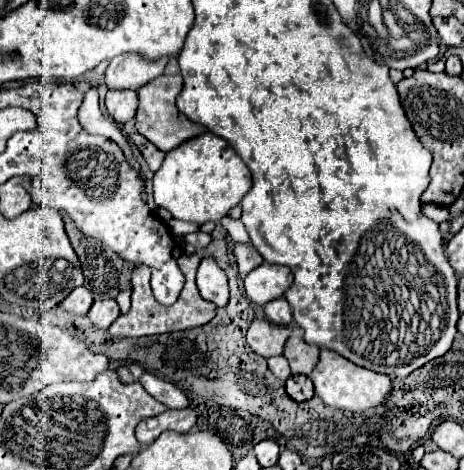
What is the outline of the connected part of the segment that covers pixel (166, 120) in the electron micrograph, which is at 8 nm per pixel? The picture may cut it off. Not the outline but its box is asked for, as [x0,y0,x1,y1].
[136,74,206,152]

